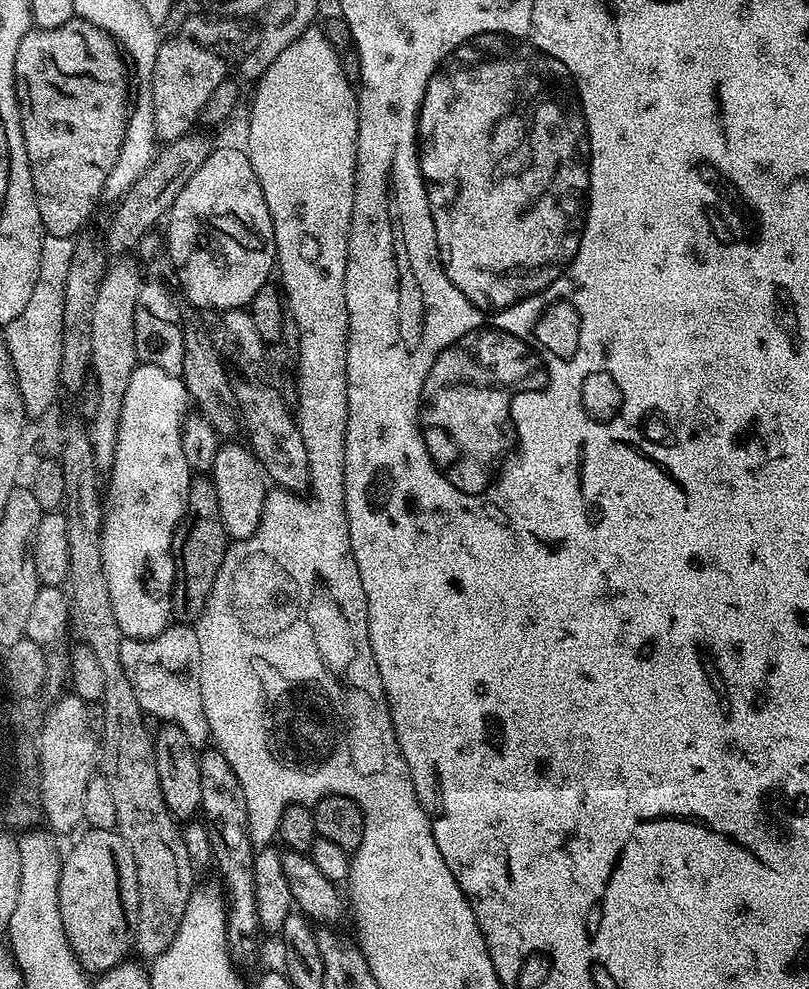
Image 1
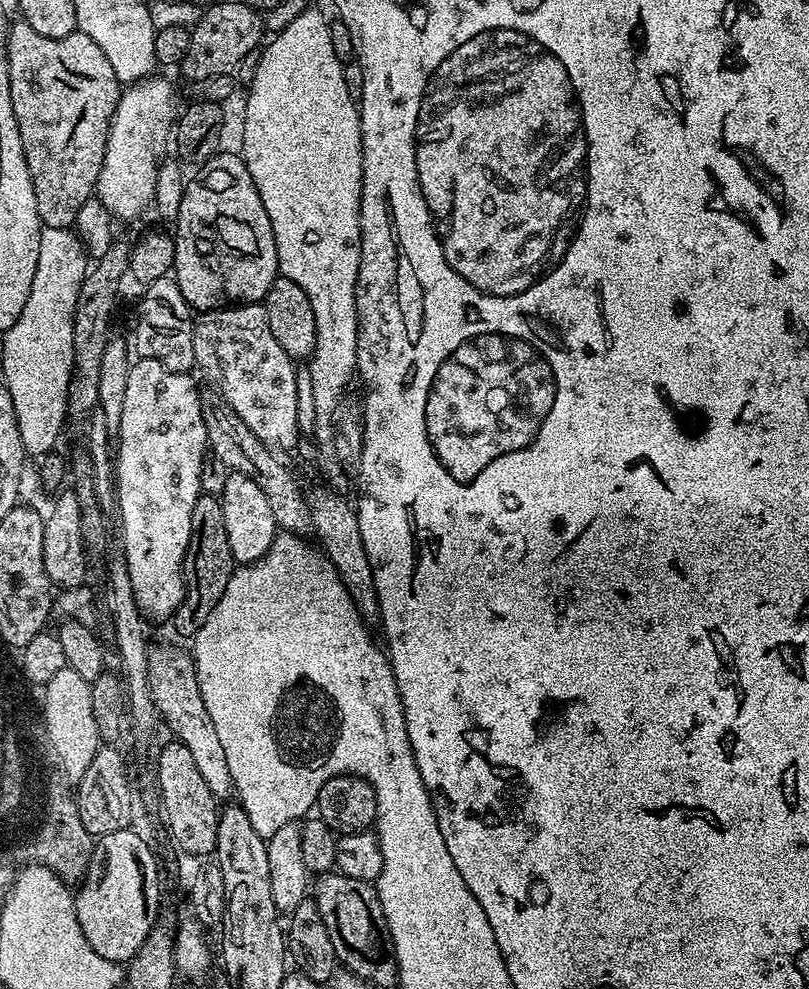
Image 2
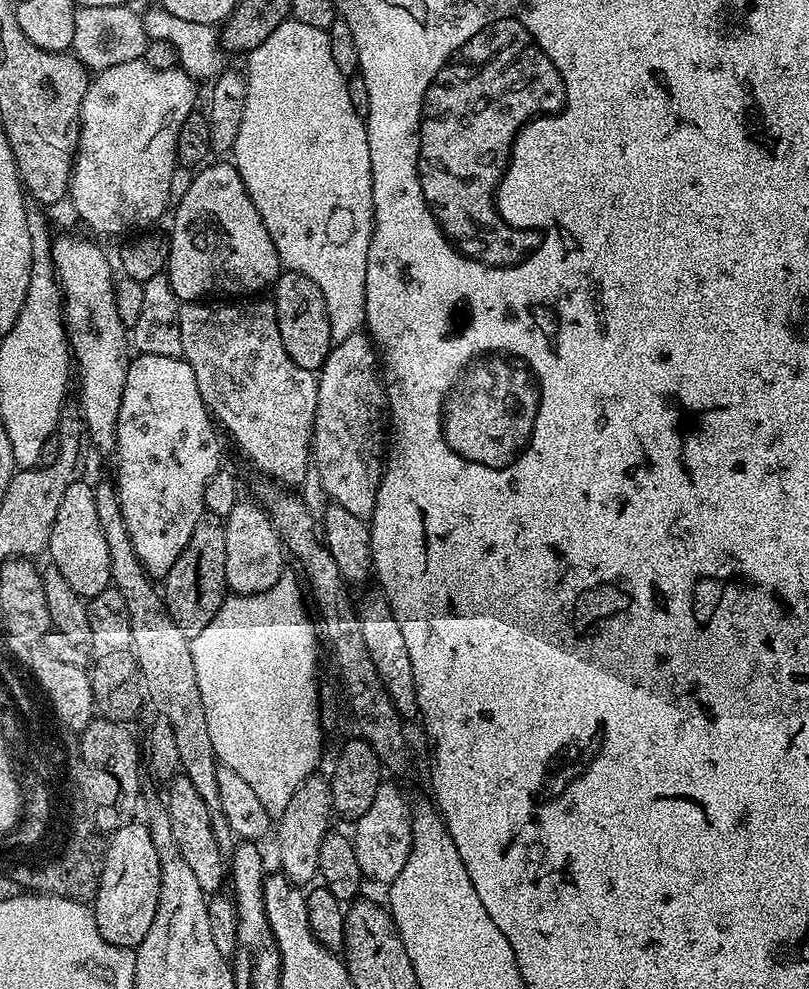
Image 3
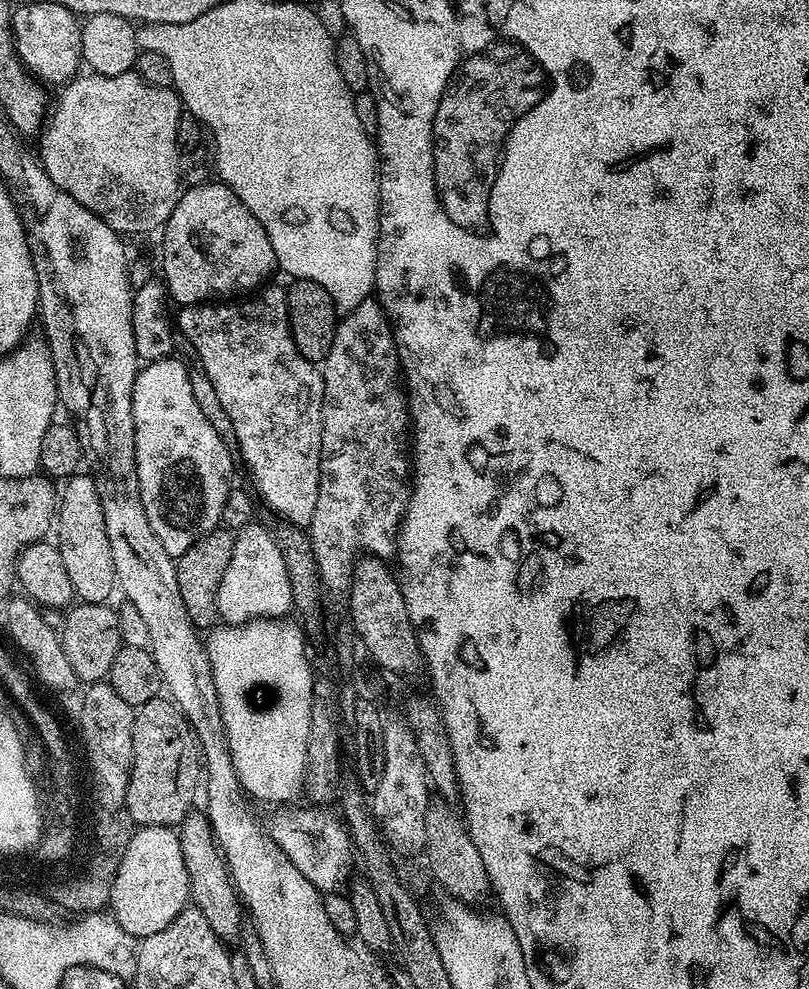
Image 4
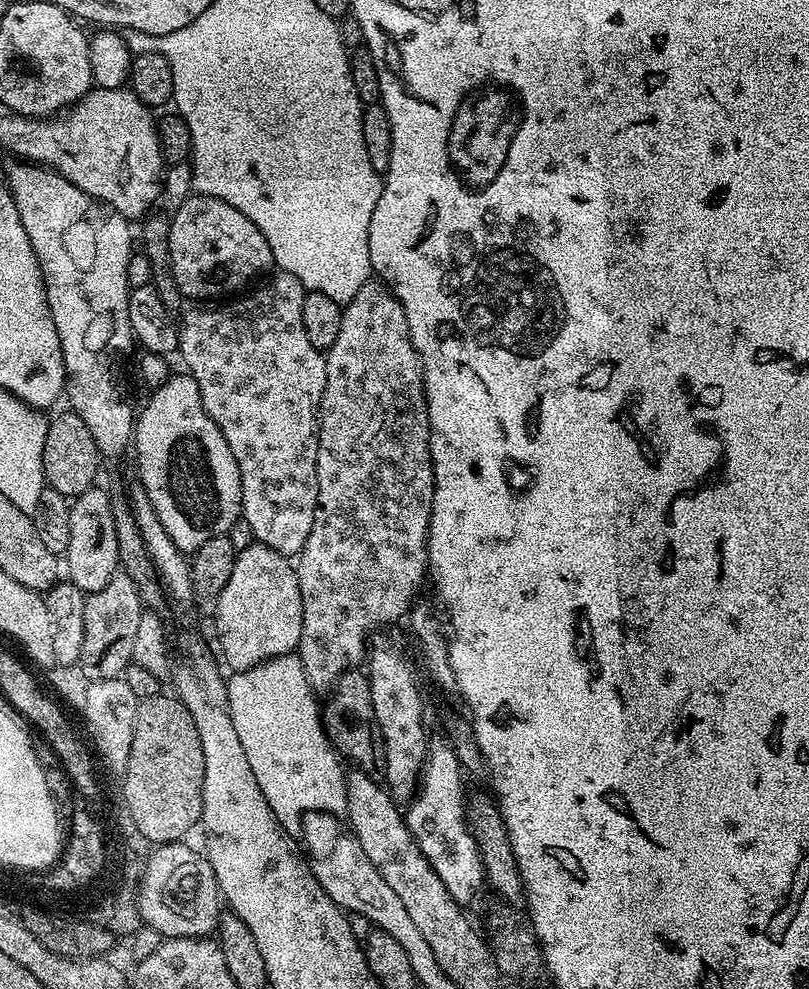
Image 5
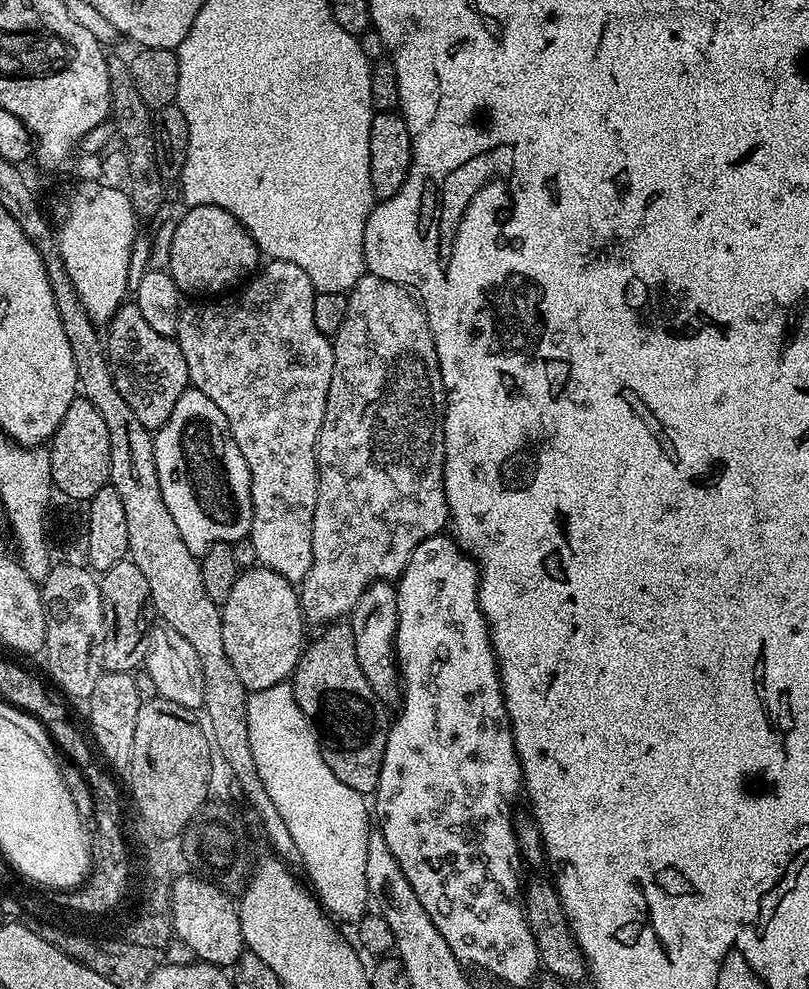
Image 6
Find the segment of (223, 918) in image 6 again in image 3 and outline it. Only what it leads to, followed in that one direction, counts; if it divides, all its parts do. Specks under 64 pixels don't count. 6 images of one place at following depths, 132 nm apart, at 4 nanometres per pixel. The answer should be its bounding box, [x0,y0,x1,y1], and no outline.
[94,827,160,950]

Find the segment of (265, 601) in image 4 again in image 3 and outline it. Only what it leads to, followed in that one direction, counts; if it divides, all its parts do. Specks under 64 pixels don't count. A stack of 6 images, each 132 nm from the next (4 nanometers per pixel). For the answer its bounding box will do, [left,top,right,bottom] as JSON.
[223,498,286,596]

